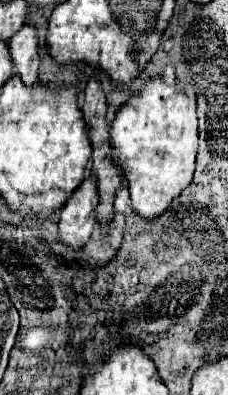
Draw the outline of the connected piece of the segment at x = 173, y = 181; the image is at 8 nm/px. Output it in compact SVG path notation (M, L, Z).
M162 76L148 78L144 88L130 96L116 112L110 128L114 160L124 168L130 184L132 208L144 218L164 212L174 196L178 196L194 174L198 150L198 114L196 92L192 86L178 88L166 84Z

